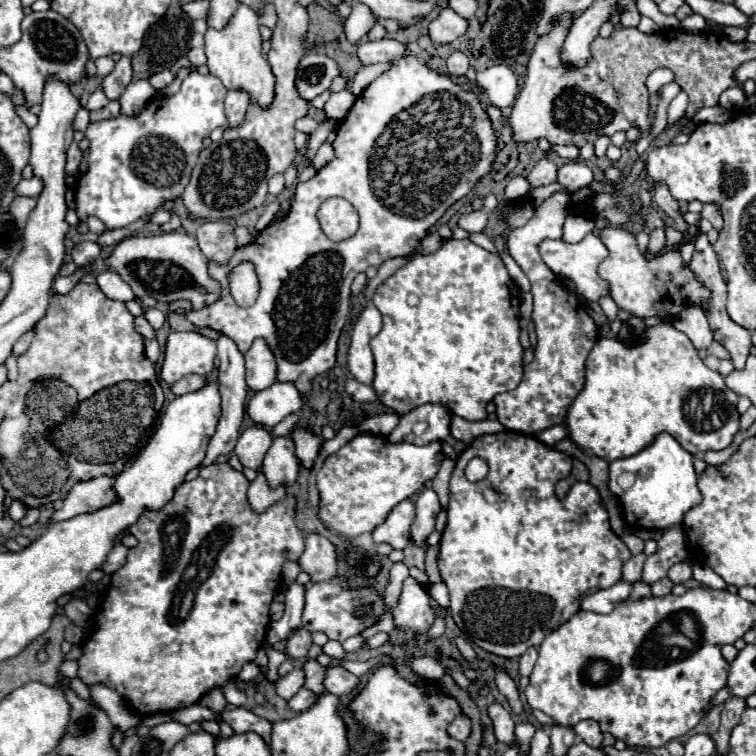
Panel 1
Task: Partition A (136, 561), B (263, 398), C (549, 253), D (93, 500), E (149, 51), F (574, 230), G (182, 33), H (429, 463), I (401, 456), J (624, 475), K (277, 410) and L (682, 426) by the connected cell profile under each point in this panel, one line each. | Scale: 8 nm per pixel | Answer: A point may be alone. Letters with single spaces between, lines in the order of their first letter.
A
B K
C
D
E G
F
H I
J
L

